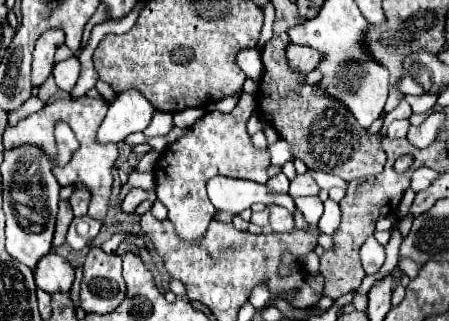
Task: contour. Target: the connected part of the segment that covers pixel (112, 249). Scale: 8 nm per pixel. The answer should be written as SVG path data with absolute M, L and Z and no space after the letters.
M121 232L113 235L111 239L102 244L101 248L107 254L115 254L119 245L123 242L128 233Z

